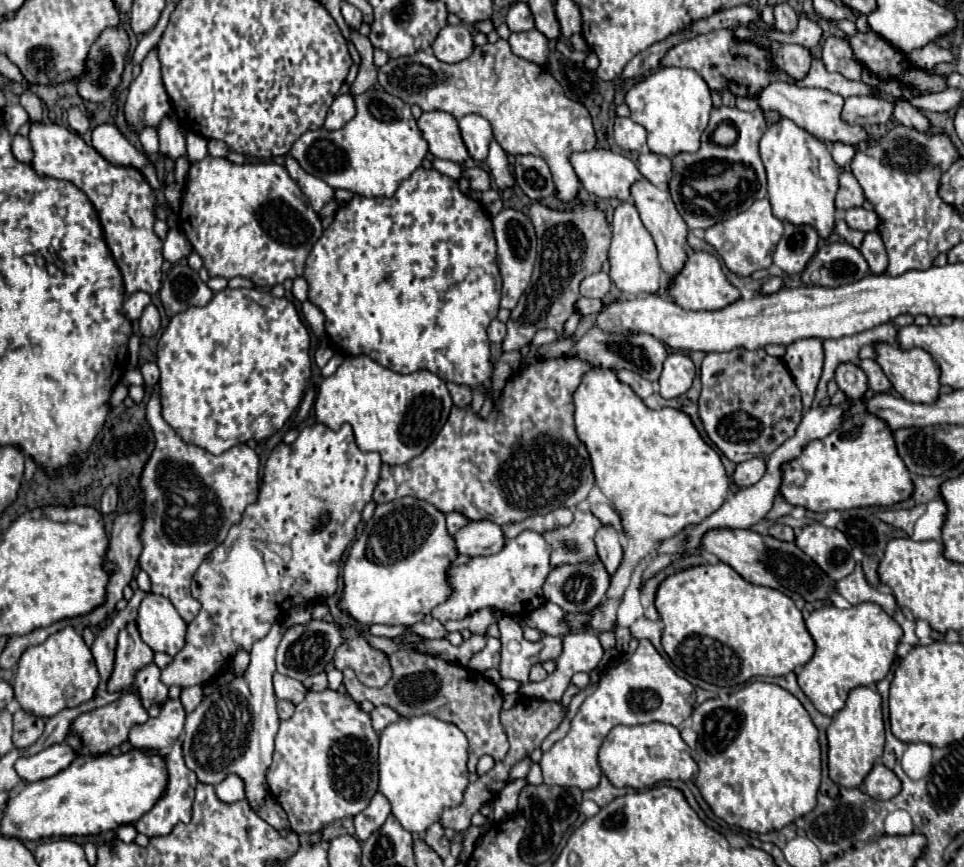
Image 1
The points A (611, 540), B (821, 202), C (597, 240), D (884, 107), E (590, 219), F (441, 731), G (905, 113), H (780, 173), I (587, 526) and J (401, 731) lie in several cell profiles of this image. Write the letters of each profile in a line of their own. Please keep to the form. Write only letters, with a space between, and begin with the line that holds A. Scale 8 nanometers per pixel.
A
B H
C E
D
F J
G
I

